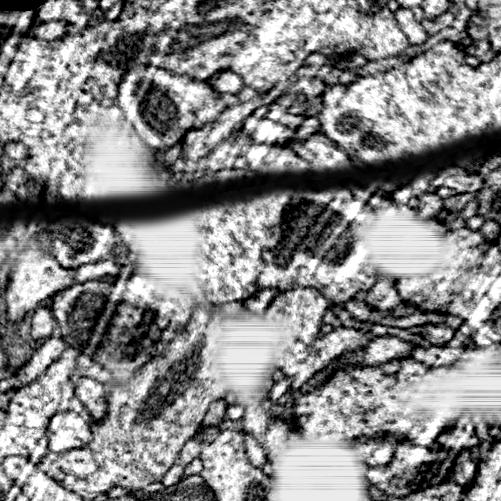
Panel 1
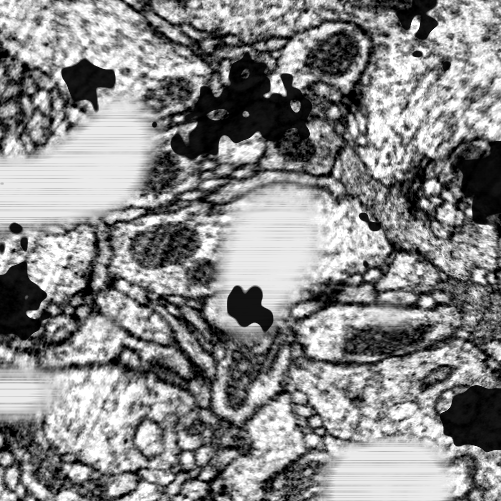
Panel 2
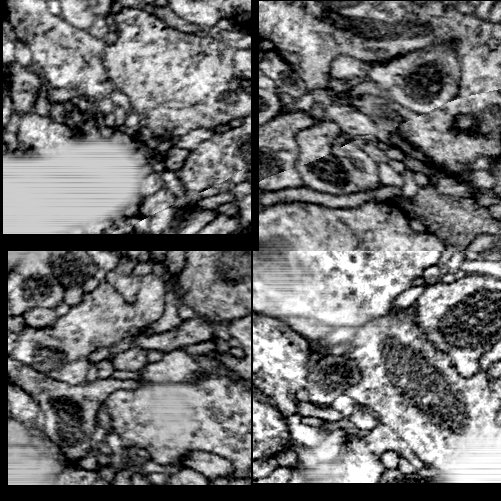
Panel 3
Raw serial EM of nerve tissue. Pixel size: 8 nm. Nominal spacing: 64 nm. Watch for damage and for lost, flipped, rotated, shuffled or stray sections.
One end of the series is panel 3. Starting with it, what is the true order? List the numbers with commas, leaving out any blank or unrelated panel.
3, 1, 2

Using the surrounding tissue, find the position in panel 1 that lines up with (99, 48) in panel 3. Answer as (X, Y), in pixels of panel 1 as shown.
(486, 77)

